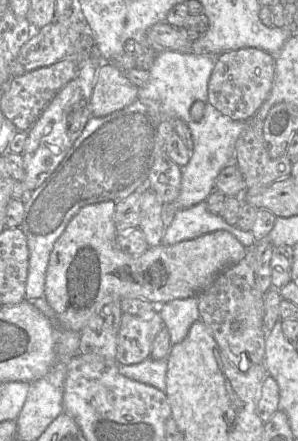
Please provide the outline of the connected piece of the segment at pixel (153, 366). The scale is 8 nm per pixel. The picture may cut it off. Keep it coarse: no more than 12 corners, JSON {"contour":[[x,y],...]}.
{"contour":[[166,359],[118,364],[129,379],[166,391]]}

